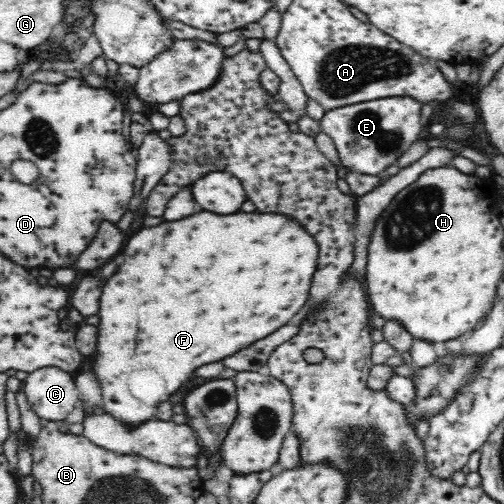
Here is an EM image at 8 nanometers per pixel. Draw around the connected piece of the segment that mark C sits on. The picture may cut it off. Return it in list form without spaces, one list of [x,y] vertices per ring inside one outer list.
[[[56,367],[39,368],[28,373],[21,390],[32,410],[49,421],[63,421],[80,400],[74,375]]]

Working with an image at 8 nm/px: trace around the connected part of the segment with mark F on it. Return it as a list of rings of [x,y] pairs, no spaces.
[[[196,212],[190,218],[184,220],[174,220],[174,222],[162,222],[158,226],[140,230],[134,234],[124,250],[124,264],[120,266],[120,272],[106,284],[102,298],[100,298],[100,352],[94,362],[94,372],[100,376],[99,380],[104,389],[103,408],[112,415],[118,422],[121,422],[126,428],[138,428],[140,424],[146,424],[150,420],[156,419],[156,410],[161,402],[166,402],[171,394],[190,380],[192,370],[198,366],[222,360],[248,344],[262,340],[288,324],[294,314],[298,316],[303,312],[308,301],[308,292],[312,288],[312,278],[318,268],[318,243],[317,241],[301,227],[298,220],[292,216],[274,212],[234,212],[234,214],[214,214],[214,212]]]

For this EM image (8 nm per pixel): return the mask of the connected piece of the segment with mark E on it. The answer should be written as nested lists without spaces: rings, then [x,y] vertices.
[[[391,97],[326,111],[318,120],[318,128],[336,146],[338,178],[344,179],[347,174],[378,176],[397,165],[398,158],[422,134],[421,109],[410,97]]]

